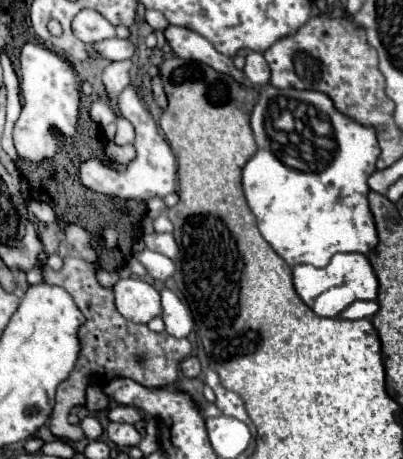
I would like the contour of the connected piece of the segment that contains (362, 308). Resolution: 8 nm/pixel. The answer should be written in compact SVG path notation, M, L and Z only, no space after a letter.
M354 302L350 308L342 310L336 318L344 320L360 320L360 318L370 318L374 314L374 302Z

